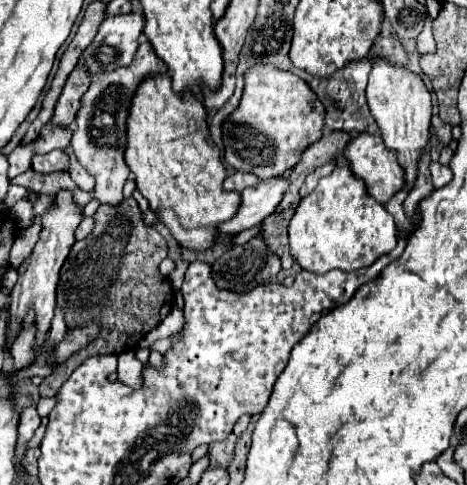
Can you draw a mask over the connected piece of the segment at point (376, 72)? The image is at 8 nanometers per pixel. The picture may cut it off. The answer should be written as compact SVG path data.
M373 56L371 64L373 66L371 66L369 84L367 84L367 104L369 104L371 116L375 118L379 130L381 130L385 146L397 152L399 162L405 168L405 180L407 180L407 186L391 202L387 202L385 208L389 214L393 214L399 234L407 234L407 232L415 230L415 226L419 222L419 214L415 212L413 218L407 218L401 204L415 182L417 158L419 158L421 150L427 148L429 130L431 130L431 94L425 86L425 82L421 80L421 76L413 74L409 68L395 66L393 62L389 62L383 56Z

